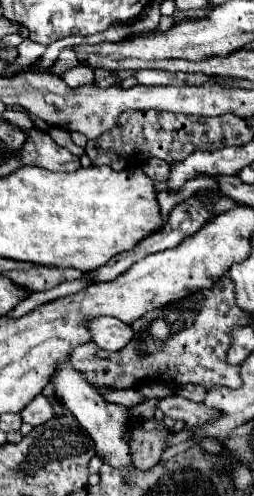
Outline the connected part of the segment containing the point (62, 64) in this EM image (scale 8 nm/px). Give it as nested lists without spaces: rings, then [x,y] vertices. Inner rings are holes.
[[[73,46],[63,48],[58,59],[50,68],[50,72],[55,75],[62,75],[66,70],[73,68],[80,63],[77,60],[77,52]]]

